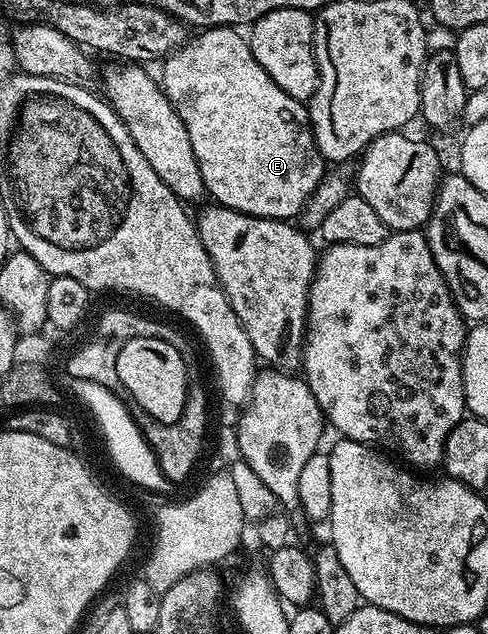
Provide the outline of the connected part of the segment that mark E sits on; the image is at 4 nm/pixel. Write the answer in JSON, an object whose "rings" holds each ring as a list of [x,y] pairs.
{"rings":[[[209,26],[198,31],[187,41],[162,59],[163,95],[173,104],[177,116],[189,132],[189,144],[193,144],[193,156],[197,156],[197,168],[201,168],[201,180],[207,194],[218,205],[228,206],[251,214],[255,218],[281,218],[295,220],[303,206],[315,194],[315,189],[325,175],[325,159],[317,148],[311,131],[311,115],[304,103],[289,96],[257,64],[250,41],[243,38],[233,26]]]}

